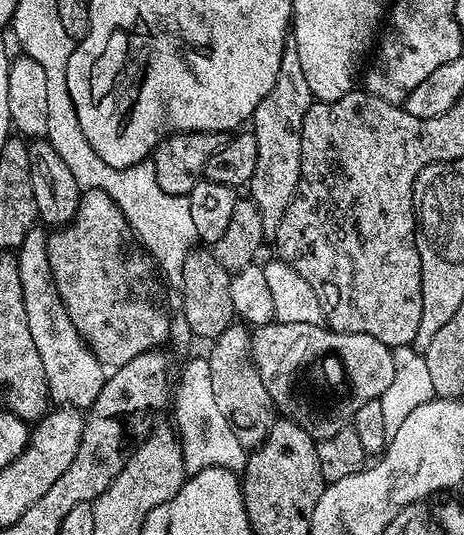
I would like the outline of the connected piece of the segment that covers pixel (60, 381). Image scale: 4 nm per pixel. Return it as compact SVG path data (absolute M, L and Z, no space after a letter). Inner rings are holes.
M36 225L29 229L29 233L25 233L25 241L21 241L17 248L25 319L29 321L33 343L41 353L41 363L45 365L50 398L59 405L87 409L91 404L97 403L97 393L103 391L105 368L101 360L91 352L90 345L83 340L83 334L79 332L77 325L73 325L57 293L57 285L49 269L47 236L48 232L42 226Z

